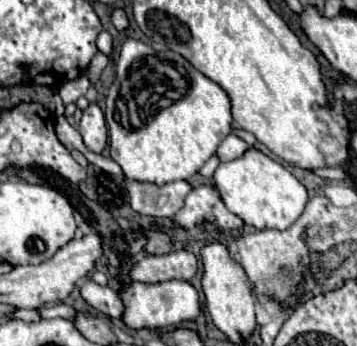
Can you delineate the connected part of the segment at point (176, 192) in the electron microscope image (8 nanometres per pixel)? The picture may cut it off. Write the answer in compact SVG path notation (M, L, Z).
M126 177L124 181L130 193L132 209L156 219L170 219L184 205L184 199L192 189L186 181L166 183L164 187L156 187L154 183L136 183Z

